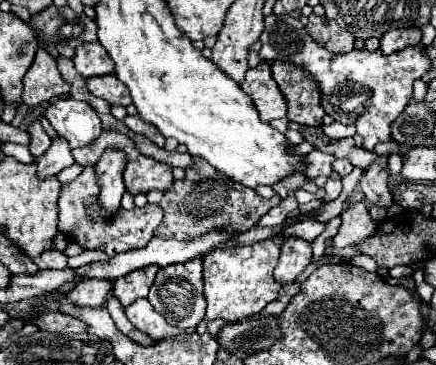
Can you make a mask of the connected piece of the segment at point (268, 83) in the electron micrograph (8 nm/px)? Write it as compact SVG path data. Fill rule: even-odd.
M260 62L256 68L250 68L240 86L252 98L260 120L270 122L286 114L286 100L270 74L268 62Z

